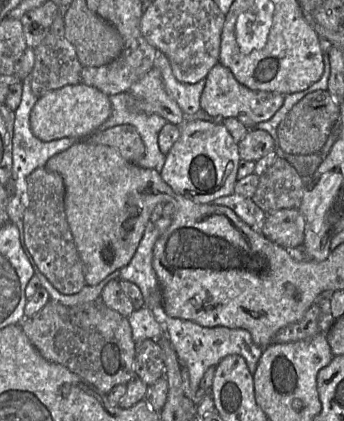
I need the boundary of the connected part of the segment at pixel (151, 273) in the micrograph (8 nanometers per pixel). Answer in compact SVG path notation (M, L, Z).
M165 217L155 222L149 221L131 261L120 269L119 279L136 284L141 290L144 304L149 303L149 296L159 290L159 282L152 265L153 247L171 223L172 220Z

